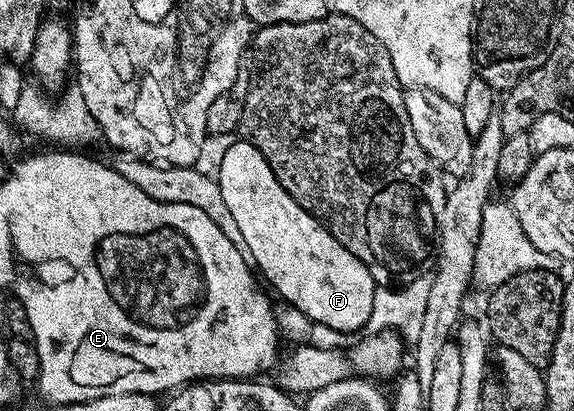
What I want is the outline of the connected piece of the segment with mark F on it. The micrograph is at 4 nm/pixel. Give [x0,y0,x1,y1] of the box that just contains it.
[218,141,378,333]

